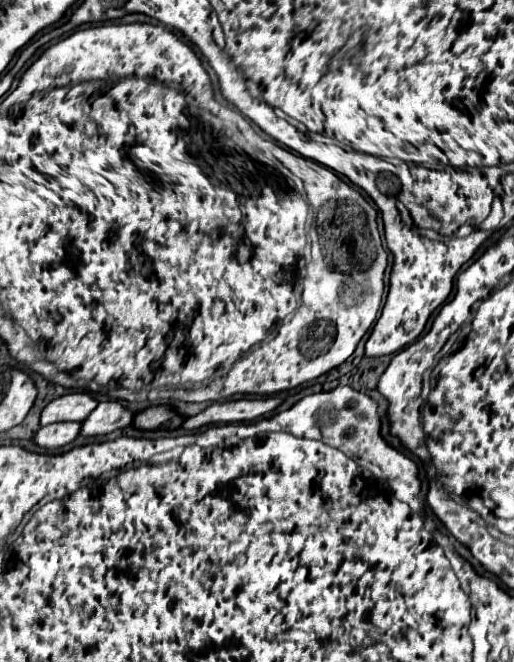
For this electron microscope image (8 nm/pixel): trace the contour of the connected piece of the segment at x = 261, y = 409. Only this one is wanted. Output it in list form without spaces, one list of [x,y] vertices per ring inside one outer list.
[[[269,396],[269,398],[241,398],[241,400],[227,400],[217,402],[199,412],[197,416],[191,416],[183,422],[183,428],[195,430],[207,424],[229,424],[229,422],[251,422],[257,420],[269,412],[273,412],[283,398]]]

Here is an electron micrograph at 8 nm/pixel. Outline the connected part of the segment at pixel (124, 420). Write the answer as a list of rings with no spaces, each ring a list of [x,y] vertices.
[[[111,400],[111,402],[101,402],[93,414],[87,416],[87,420],[83,420],[81,426],[81,434],[83,436],[99,436],[99,434],[109,434],[113,430],[125,428],[133,422],[133,412],[125,406],[121,406],[121,402]]]

